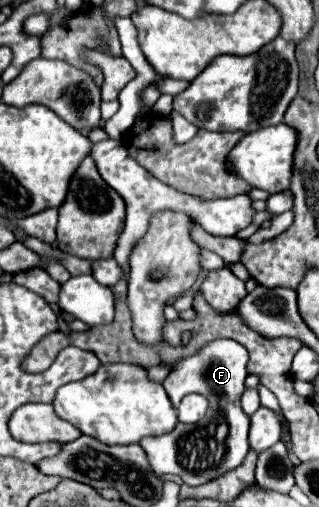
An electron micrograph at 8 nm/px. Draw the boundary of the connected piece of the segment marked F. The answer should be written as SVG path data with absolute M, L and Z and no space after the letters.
M212 340L192 356L180 358L174 364L172 372L164 380L164 390L168 394L182 394L182 392L206 394L210 406L202 422L196 422L196 424L180 422L172 432L146 438L140 442L158 478L166 474L174 474L174 476L180 476L182 482L190 486L198 486L222 474L224 470L230 470L242 464L250 448L248 446L250 418L244 414L240 406L244 380L248 376L246 362L248 362L248 352L246 348L242 348L242 344L234 340Z

